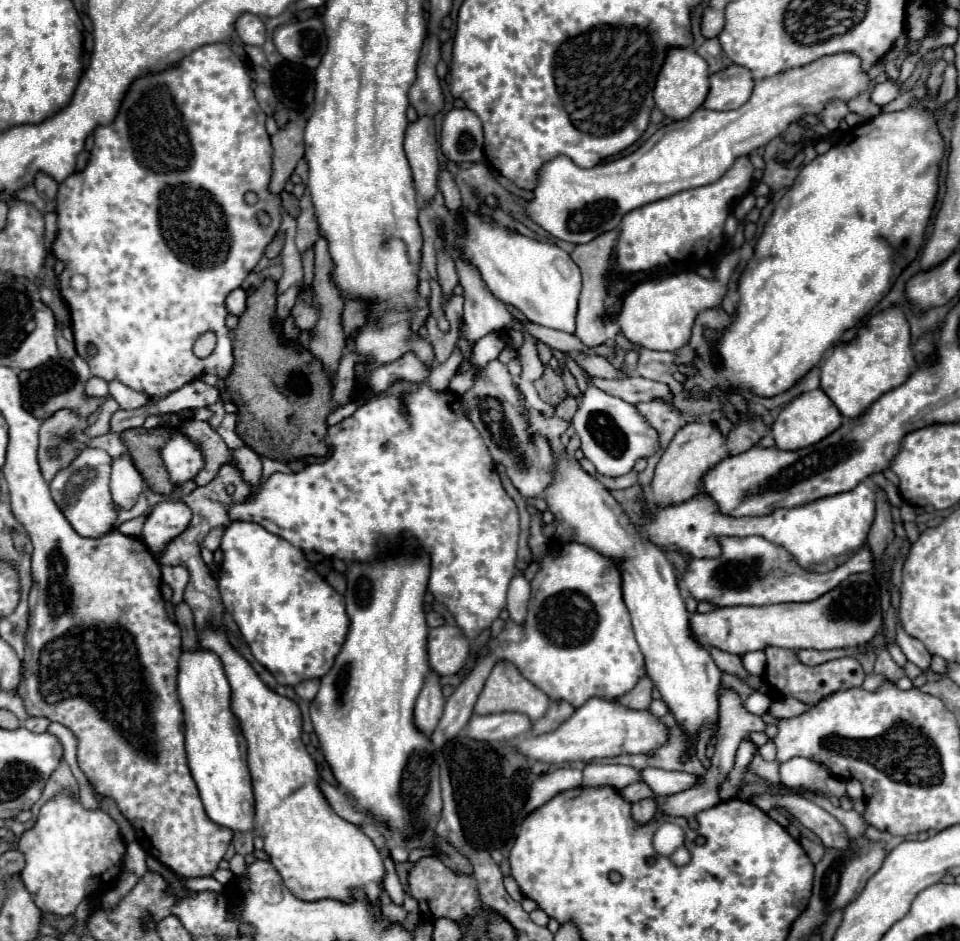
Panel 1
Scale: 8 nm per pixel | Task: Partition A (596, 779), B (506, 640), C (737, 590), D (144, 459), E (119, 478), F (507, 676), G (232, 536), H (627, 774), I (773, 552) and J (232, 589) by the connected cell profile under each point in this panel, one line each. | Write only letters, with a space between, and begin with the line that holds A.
A H
B
C I
D
E
F
G J

